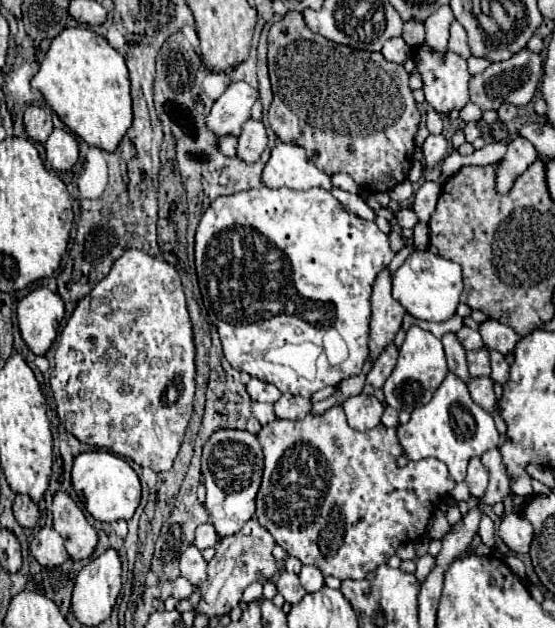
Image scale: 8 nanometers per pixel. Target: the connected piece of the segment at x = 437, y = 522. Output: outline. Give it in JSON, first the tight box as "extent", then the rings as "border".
{"extent":[429,511,451,539],"border":[[[441,511],[433,513],[433,519],[429,521],[429,535],[431,539],[443,539],[443,535],[447,535],[447,531],[451,531],[451,525],[447,523],[445,515]]]}

